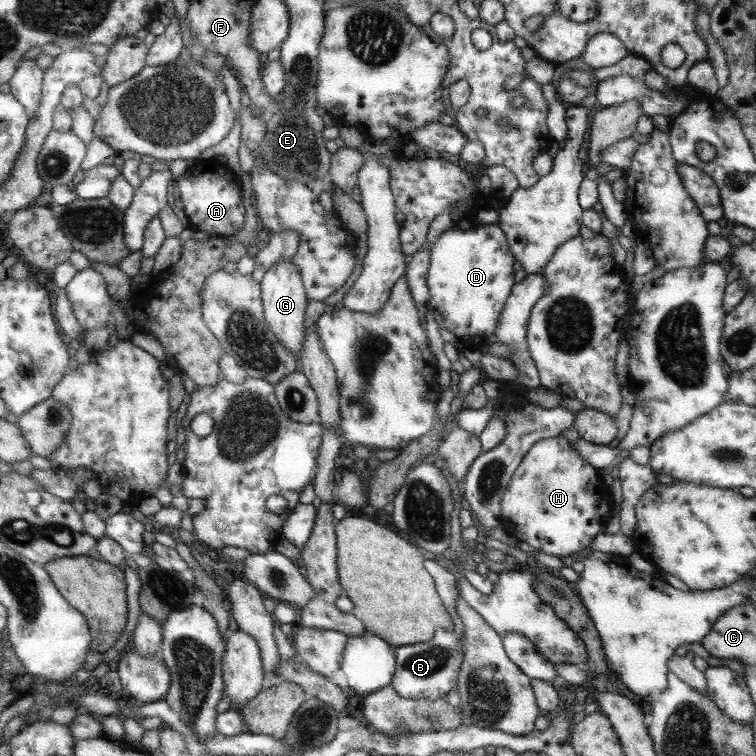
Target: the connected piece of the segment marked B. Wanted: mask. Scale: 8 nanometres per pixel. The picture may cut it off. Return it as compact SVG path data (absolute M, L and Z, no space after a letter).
M438 629L432 640L395 647L396 671L391 686L406 699L424 698L428 701L446 698L457 686L465 660L465 637L456 638L452 629Z

